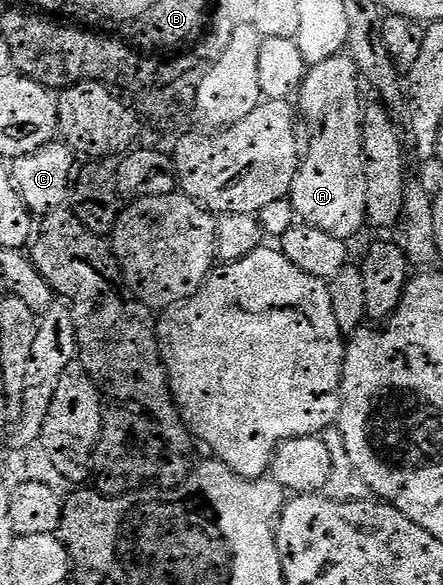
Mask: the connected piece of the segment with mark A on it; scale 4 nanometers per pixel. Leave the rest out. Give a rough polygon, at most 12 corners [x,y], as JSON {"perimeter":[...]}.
{"perimeter":[[341,52],[304,76],[320,135],[290,203],[352,240],[368,222],[362,77]]}

